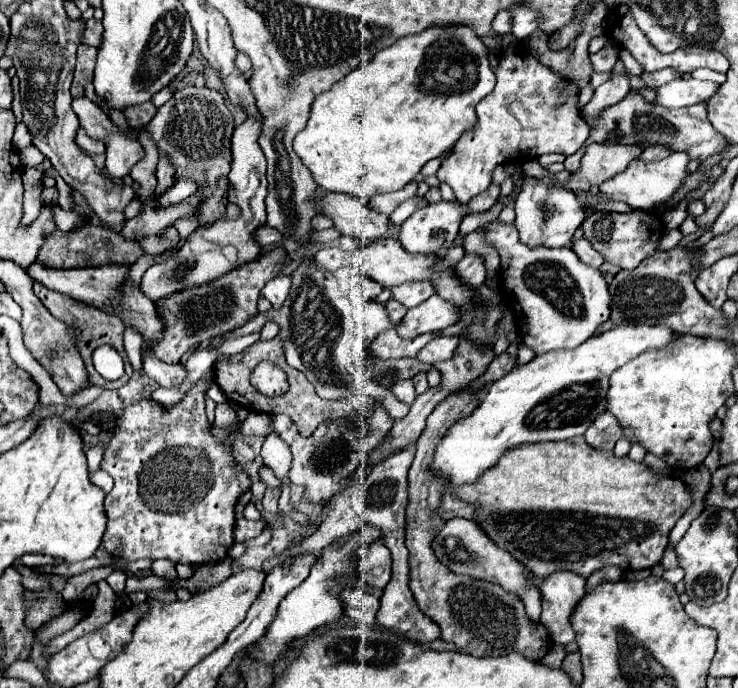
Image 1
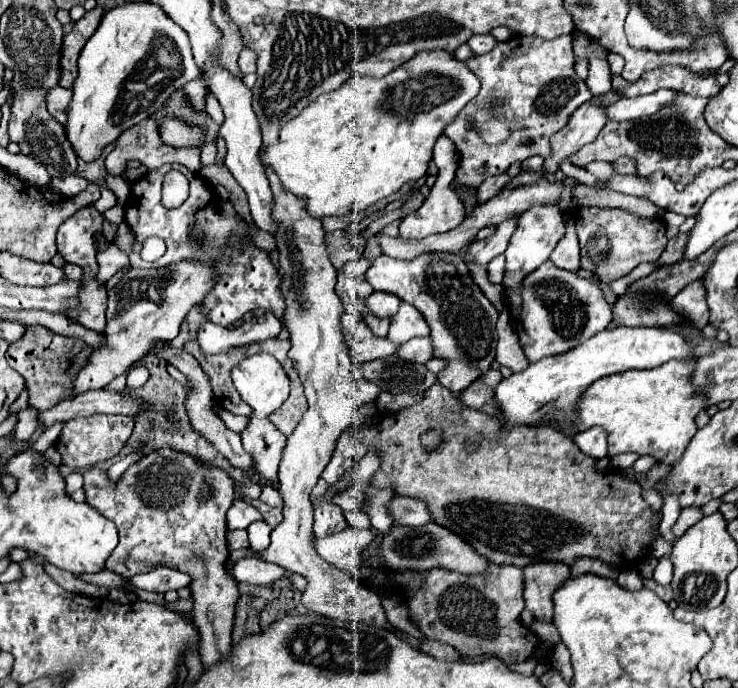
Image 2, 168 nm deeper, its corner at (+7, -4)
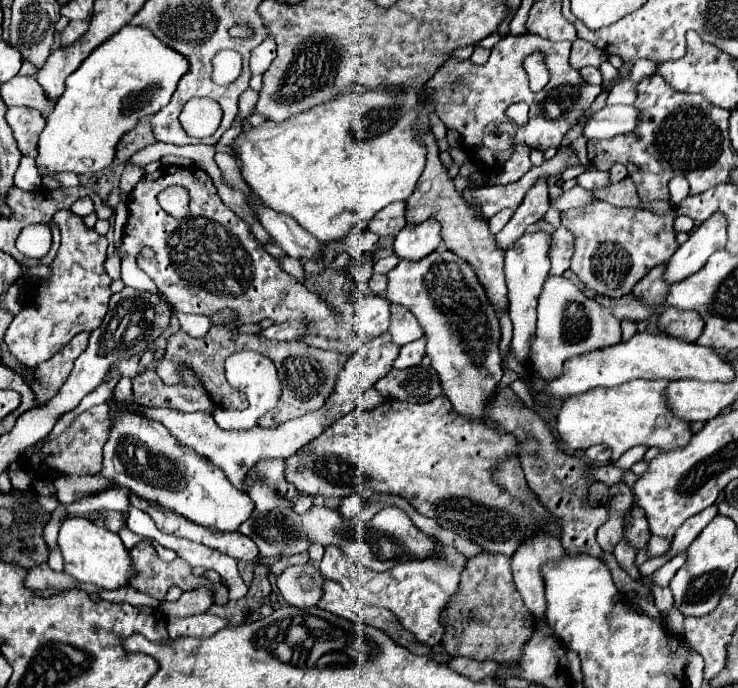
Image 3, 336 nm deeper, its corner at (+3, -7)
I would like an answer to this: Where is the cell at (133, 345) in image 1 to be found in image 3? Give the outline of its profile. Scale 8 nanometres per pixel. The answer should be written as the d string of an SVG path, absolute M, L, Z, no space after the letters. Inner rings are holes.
M61 209L53 215L53 221L59 225L61 229L61 247L51 263L53 275L48 278L44 277L44 281L37 285L34 295L29 293L27 299L32 302L31 307L23 307L21 313L17 313L5 333L5 343L9 347L9 351L27 367L37 367L39 363L51 359L55 353L59 353L77 333L81 331L93 331L101 325L105 311L107 311L107 303L111 299L111 277L105 273L103 269L103 261L107 257L107 237L99 235L95 229L89 229L83 221L83 217L71 213L69 209Z

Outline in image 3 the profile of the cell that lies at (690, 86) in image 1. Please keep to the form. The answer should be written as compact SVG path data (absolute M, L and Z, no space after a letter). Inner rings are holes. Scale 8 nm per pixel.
M605 105L601 111L589 117L583 127L587 139L609 139L633 131L639 119L639 109L635 105Z

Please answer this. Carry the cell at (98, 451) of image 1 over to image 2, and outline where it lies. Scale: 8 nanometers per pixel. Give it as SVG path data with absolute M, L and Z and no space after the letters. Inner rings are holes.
M74 472L69 474L66 478L66 492L67 494L71 494L75 490L82 488L84 479L81 473Z

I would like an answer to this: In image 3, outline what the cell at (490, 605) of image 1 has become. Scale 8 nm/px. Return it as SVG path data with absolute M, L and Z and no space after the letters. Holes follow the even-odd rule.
M479 553L467 559L457 593L441 613L441 623L445 625L441 645L451 657L463 655L475 661L493 659L497 663L519 659L525 643L535 631L535 617L529 615L529 609L523 605L513 583L511 559L489 553Z

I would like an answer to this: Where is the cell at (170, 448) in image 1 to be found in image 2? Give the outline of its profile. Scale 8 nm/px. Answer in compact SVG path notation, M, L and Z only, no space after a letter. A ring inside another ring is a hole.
M167 448L167 450L155 450L155 452L151 452L149 456L143 456L139 462L131 464L131 466L127 468L127 472L123 474L121 482L115 484L115 486L107 480L105 472L99 470L99 468L91 468L91 470L87 470L83 476L85 476L85 486L83 486L83 488L85 488L85 494L87 494L87 502L89 502L89 506L93 506L101 516L105 516L107 520L111 520L111 522L117 526L117 530L119 530L119 544L117 544L117 548L113 550L113 554L107 558L105 568L111 570L111 572L115 572L115 574L119 574L119 576L123 576L125 580L129 580L129 578L135 576L135 574L149 572L149 570L153 570L153 566L163 566L163 564L167 564L167 566L171 566L171 568L177 568L177 570L181 570L181 572L187 572L187 574L193 578L193 582L191 582L189 588L191 588L191 598L195 600L195 608L193 608L195 626L199 628L199 634L201 634L201 662L203 662L203 666L213 666L213 664L217 664L219 660L223 660L223 658L227 656L229 648L231 648L231 630L233 630L235 602L237 602L237 598L239 598L237 582L235 582L235 580L227 574L227 570L225 570L225 560L229 558L227 540L225 540L225 532L227 532L227 518L225 518L225 514L227 514L229 506L233 504L233 478L231 478L227 472L219 470L219 468L205 468L205 466L201 466L193 456L187 456L187 454L181 454L181 452L175 452L175 450L169 450L169 448ZM203 480L211 480L213 498L209 498L209 500L201 500Z

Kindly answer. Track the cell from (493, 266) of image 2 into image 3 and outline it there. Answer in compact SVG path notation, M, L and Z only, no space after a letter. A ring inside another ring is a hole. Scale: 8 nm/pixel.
M421 135L421 141L427 145L429 153L427 153L427 167L425 167L425 183L417 183L413 195L407 199L407 223L419 223L425 221L427 217L433 217L441 221L443 225L443 241L445 247L451 249L453 253L461 255L463 259L467 259L473 269L477 271L477 277L481 279L481 285L487 291L489 301L493 303L495 311L501 311L507 305L507 287L505 287L505 277L503 277L503 257L505 253L497 247L495 243L495 235L489 235L487 229L487 221L475 217L475 213L467 207L467 201L455 191L453 181L449 179L441 159L439 159L439 149L435 143L435 137L429 135Z

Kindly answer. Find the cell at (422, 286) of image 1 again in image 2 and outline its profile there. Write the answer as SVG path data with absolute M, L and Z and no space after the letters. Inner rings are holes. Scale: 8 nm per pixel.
M373 292L371 296L367 296L363 300L363 304L369 310L369 314L373 314L377 318L391 318L399 310L401 300L387 292Z

